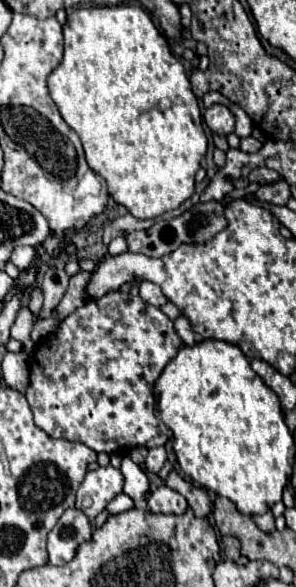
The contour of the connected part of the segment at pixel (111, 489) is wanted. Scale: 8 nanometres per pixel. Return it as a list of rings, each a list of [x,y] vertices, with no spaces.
[[[109,465],[109,467],[99,467],[97,471],[89,471],[77,491],[77,509],[81,509],[89,519],[95,519],[95,515],[101,513],[107,507],[107,503],[121,491],[123,491],[123,477],[119,469]]]

